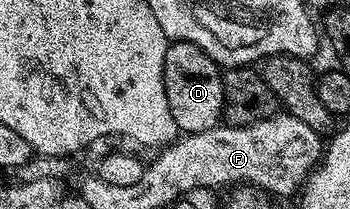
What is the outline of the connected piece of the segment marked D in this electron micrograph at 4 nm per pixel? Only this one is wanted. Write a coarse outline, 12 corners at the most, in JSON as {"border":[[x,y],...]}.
{"border":[[194,42],[169,43],[164,89],[181,133],[224,114],[224,72]]}

